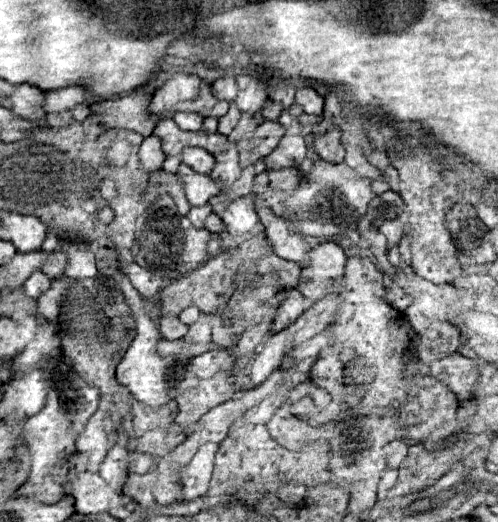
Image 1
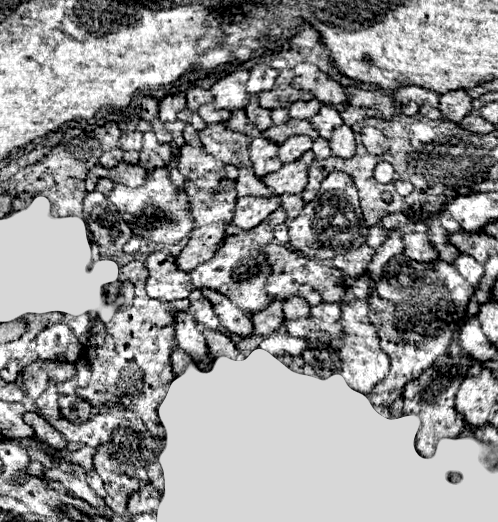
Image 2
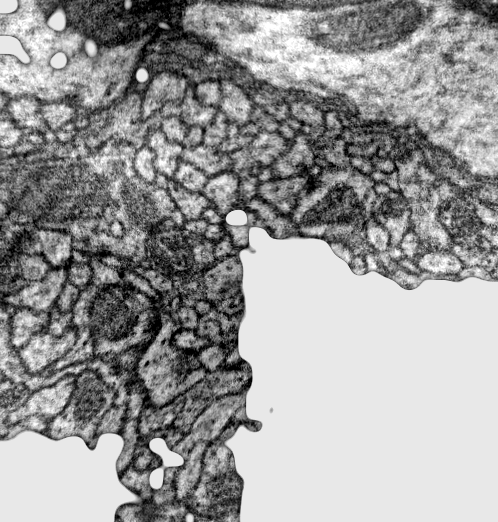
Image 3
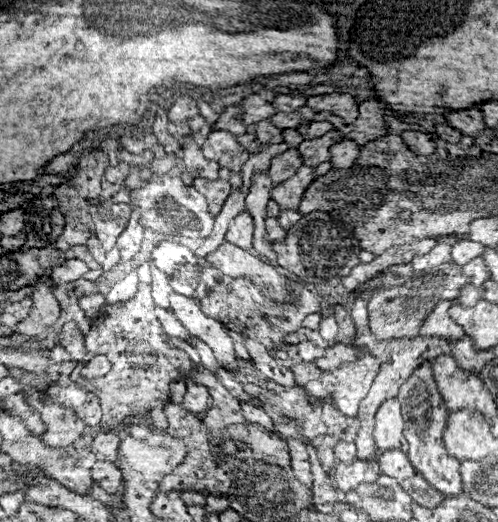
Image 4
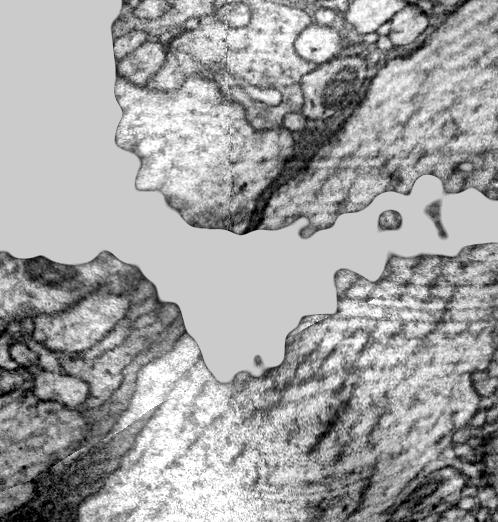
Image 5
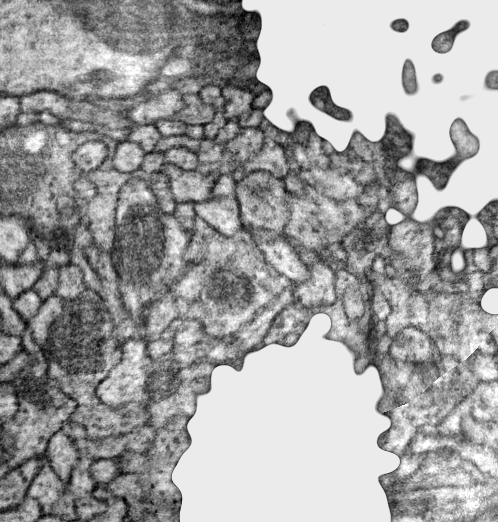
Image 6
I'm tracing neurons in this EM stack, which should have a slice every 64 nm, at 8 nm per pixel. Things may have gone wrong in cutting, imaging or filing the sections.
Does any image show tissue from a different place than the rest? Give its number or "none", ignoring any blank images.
5

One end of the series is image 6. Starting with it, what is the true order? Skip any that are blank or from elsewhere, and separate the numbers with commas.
6, 2, 1, 3, 4

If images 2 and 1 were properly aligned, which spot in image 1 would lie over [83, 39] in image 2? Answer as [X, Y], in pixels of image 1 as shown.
[412, 33]

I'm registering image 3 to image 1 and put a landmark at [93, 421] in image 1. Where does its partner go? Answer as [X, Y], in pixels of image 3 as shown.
[104, 421]

